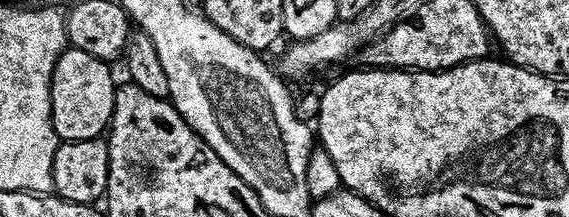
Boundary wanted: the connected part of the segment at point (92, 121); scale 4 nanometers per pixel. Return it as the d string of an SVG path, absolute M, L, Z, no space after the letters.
M71 46L65 48L58 58L52 71L52 125L61 141L95 140L111 125L118 84L112 81L112 72L108 68L111 67L105 61L94 58L94 54L86 54L86 50Z

